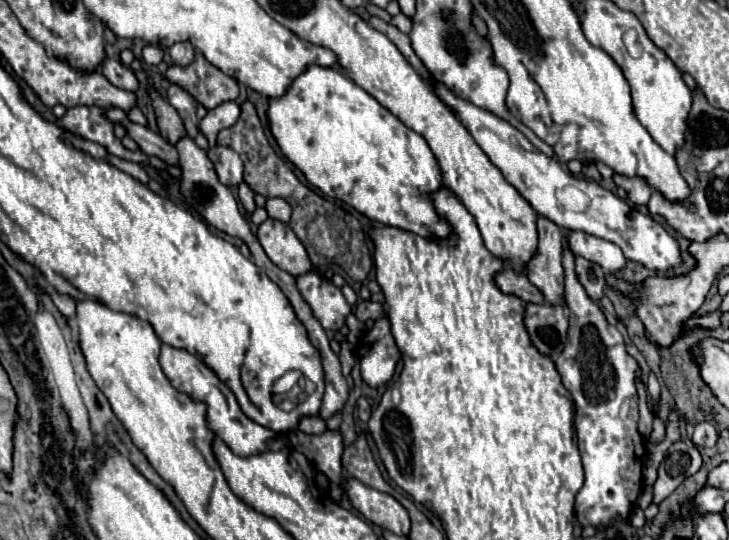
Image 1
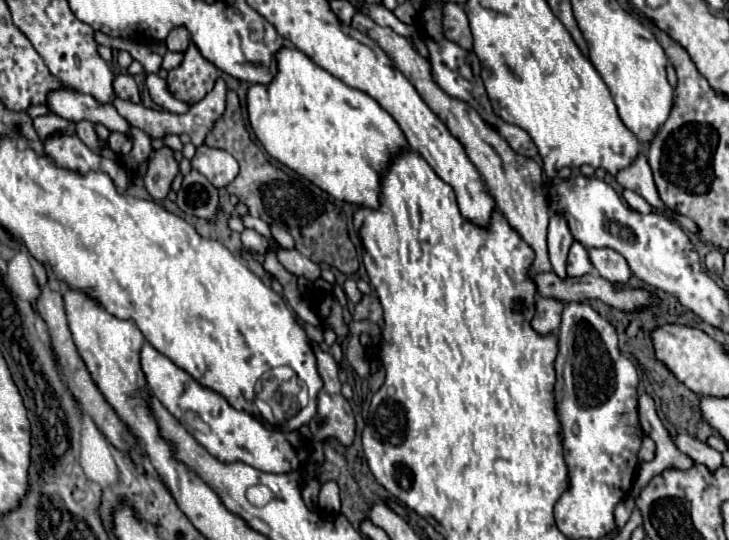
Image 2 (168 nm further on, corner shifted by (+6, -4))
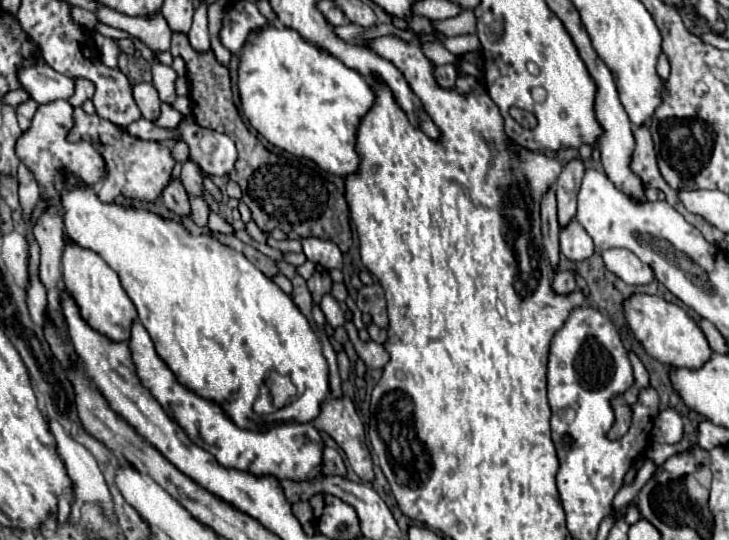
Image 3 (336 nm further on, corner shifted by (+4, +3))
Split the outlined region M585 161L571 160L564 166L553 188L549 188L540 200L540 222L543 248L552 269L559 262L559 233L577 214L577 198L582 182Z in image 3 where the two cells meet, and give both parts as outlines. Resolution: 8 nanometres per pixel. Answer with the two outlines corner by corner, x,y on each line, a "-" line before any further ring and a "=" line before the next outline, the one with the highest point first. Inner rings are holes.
571,160
564,166
554,186
557,197
557,221
559,230
566,228
577,214
577,198
582,182
585,161
=
549,188
540,200
540,222
543,248
548,263
552,269
557,268
559,262
559,230
557,221
557,197
555,188

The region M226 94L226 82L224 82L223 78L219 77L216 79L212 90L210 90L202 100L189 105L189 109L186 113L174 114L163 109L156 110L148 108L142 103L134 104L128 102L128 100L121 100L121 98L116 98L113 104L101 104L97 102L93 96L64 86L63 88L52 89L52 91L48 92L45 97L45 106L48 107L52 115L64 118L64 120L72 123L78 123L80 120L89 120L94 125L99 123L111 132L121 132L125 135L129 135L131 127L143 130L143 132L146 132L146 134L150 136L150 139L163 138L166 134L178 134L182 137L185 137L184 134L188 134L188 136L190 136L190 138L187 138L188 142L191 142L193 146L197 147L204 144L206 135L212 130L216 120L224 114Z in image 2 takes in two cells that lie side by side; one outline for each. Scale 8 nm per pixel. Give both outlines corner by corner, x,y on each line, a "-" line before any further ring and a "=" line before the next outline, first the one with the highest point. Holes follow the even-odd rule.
219,77
216,79
212,90
210,90
202,100
189,105
189,109
184,114
174,114
163,109
156,110
148,108
142,103
134,104
132,102
128,102
128,100
121,100
121,98
116,98
113,105
120,116
124,117
126,121
131,124
131,127
143,130
143,132
146,132
146,134
150,136
150,139
163,138
166,134
178,134
182,137
185,137
184,134
188,134
188,136
190,136
190,138
187,138
188,142
191,142
193,146
197,147
204,144
206,135
208,135
208,132
212,130
216,120
224,114
226,107
226,94
226,82
224,82
223,78
=
70,88
52,89
45,97
45,106
52,115
72,123
89,120
102,124
111,132
129,135
131,124
117,112
113,104
101,104
93,96

